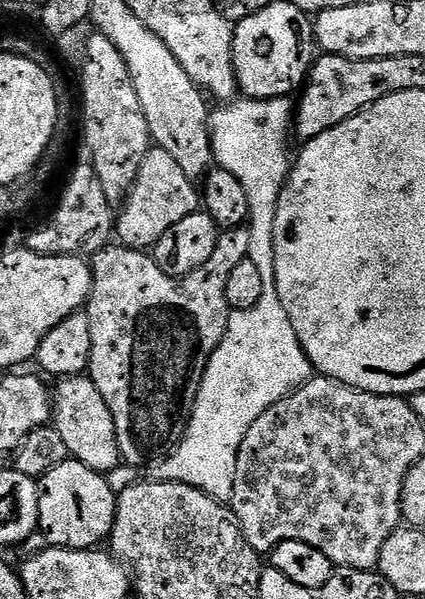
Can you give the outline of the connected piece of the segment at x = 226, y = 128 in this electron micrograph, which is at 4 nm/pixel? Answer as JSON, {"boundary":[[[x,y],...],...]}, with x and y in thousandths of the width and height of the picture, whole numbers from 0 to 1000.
{"boundary":[[[576,164],[513,175],[492,192],[501,269],[518,282],[544,287],[544,294],[553,294],[581,319],[581,376],[591,387],[586,432],[609,446],[609,456],[619,459],[619,494],[609,508],[600,508],[600,514],[541,523],[534,554],[478,621],[478,634],[468,641],[464,666],[445,696],[445,713],[414,751],[367,780],[367,796],[391,805],[428,805],[456,811],[525,840],[536,840],[548,828],[562,741],[572,741],[581,715],[591,715],[591,708],[600,708],[600,701],[609,701],[609,694],[619,694],[628,681],[692,658],[736,628],[727,596],[704,574],[694,548],[685,548],[685,534],[675,534],[675,519],[666,514],[666,501],[656,501],[656,481],[647,474],[647,354],[656,347],[656,327],[685,282],[680,224],[685,230],[692,189],[694,177],[680,164]]]}

